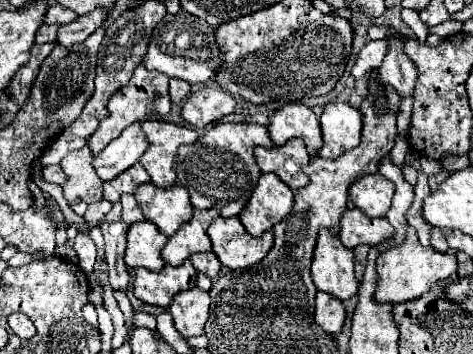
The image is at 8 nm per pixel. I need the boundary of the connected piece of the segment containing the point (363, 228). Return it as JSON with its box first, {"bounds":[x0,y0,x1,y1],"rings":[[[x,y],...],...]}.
{"bounds":[340,208,394,248],"rings":[[[358,208],[346,210],[340,218],[340,240],[344,246],[354,248],[358,244],[378,246],[394,234],[394,228],[386,218],[368,218]]]}

